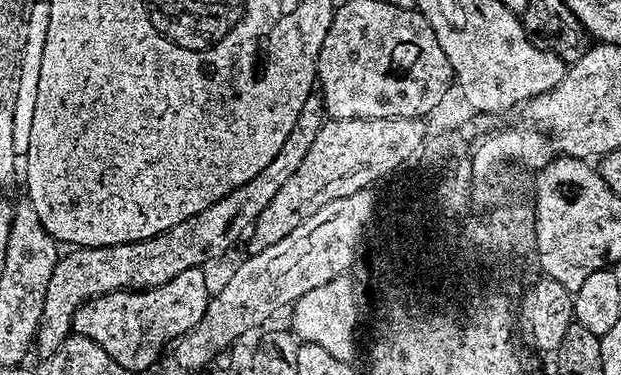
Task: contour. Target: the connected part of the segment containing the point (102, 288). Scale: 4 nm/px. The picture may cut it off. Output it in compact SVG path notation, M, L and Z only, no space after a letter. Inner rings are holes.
M311 95L304 99L304 107L300 107L300 115L296 115L296 123L292 131L288 131L284 147L276 151L276 159L272 159L272 163L268 163L268 167L264 167L260 175L248 179L248 183L236 187L236 191L224 195L224 199L212 203L212 207L200 211L198 216L189 217L184 223L143 241L91 249L74 247L67 252L70 253L67 257L66 254L59 256L52 271L52 279L48 279L44 311L40 315L38 330L34 336L33 348L36 353L50 355L50 349L58 349L60 343L64 343L64 339L71 336L74 313L85 301L121 289L155 289L158 285L176 279L180 271L202 269L205 261L214 261L217 257L224 256L241 237L243 240L249 234L260 211L264 211L264 207L272 203L272 198L280 192L280 187L284 187L285 181L299 169L300 163L304 163L320 127L324 127L327 120L321 96Z

